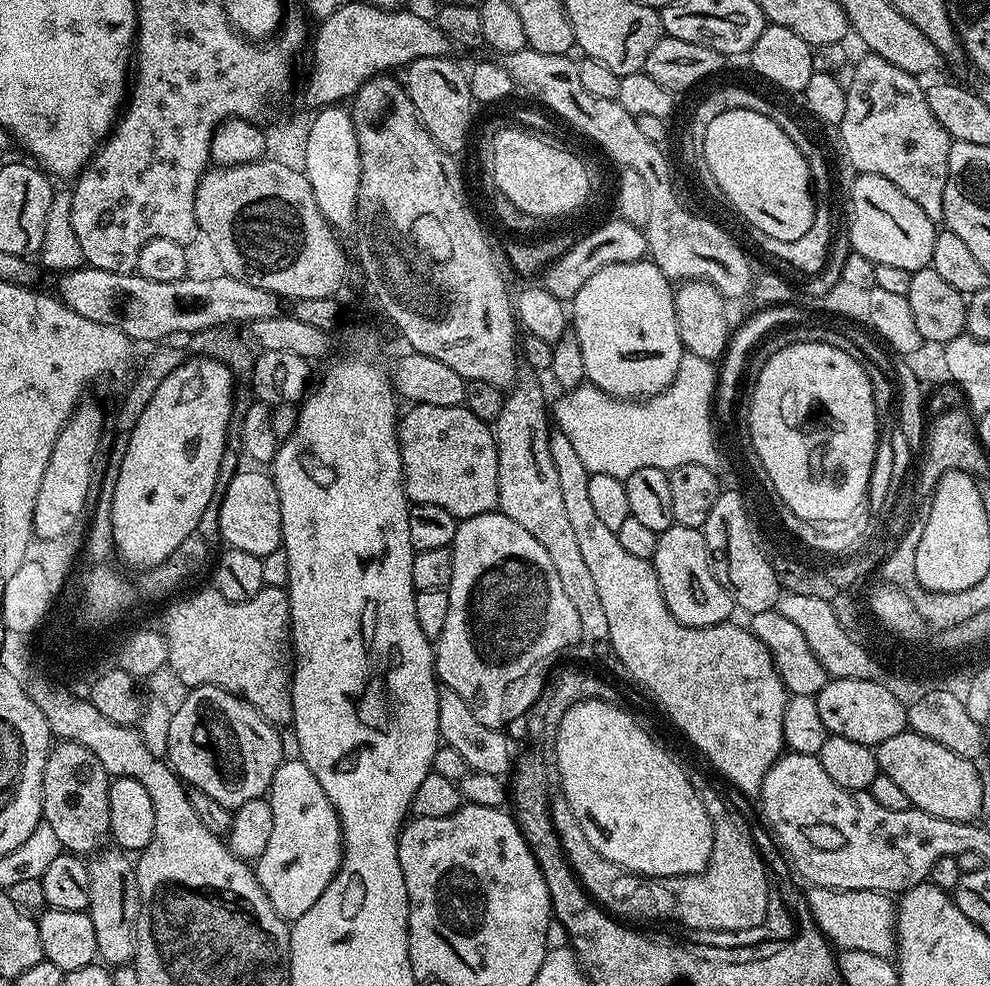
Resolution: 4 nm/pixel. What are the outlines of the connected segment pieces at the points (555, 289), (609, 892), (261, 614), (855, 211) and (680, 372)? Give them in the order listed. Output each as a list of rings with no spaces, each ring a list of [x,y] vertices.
[[[605,220],[598,224],[593,232],[586,233],[581,240],[577,239],[572,248],[566,250],[566,254],[562,254],[543,269],[542,287],[550,290],[550,294],[554,294],[554,298],[571,302],[576,299],[578,290],[582,290],[584,283],[598,270],[611,264],[643,260],[648,256],[648,240],[644,237],[643,228],[635,228],[629,224],[609,224]]]
[[[702,778],[696,780],[697,792],[701,795],[702,810],[712,823],[712,849],[706,867],[697,875],[688,876],[688,888],[684,888],[684,896],[688,896],[688,904],[680,904],[680,892],[672,892],[668,896],[668,888],[664,884],[644,884],[644,876],[628,872],[622,866],[602,858],[590,841],[586,838],[582,825],[570,810],[570,802],[566,802],[563,794],[551,797],[548,809],[554,822],[554,830],[558,834],[558,842],[562,842],[562,850],[570,862],[577,879],[588,884],[604,904],[612,904],[616,912],[624,912],[624,916],[684,916],[688,924],[700,924],[700,928],[744,928],[744,924],[756,924],[760,916],[764,916],[764,883],[770,879],[770,873],[764,869],[764,860],[756,849],[756,840],[752,837],[752,828],[744,821],[744,816],[736,808],[731,808],[710,785]]]
[[[205,586],[201,592],[192,592],[189,596],[184,596],[181,600],[176,600],[164,612],[164,626],[162,633],[164,641],[168,643],[168,662],[167,667],[172,668],[172,672],[185,684],[185,689],[201,688],[207,684],[213,684],[216,688],[226,690],[230,694],[242,697],[247,704],[253,704],[254,707],[262,713],[271,724],[277,726],[291,725],[292,715],[294,714],[294,702],[292,701],[292,670],[293,661],[290,659],[290,602],[288,601],[288,593],[283,588],[265,587],[258,594],[254,594],[254,598],[250,598],[246,602],[230,602],[226,598],[222,598],[222,594],[218,594],[216,589],[211,586]]]
[[[865,172],[853,177],[852,189],[848,192],[852,221],[846,225],[852,251],[870,258],[875,265],[898,266],[910,273],[929,267],[938,228],[930,218],[926,218],[922,206],[906,198],[906,194],[902,194],[902,190],[898,190],[890,178]]]
[[[686,354],[681,358],[678,370],[674,374],[672,381],[662,389],[657,396],[647,398],[637,398],[634,400],[621,400],[614,396],[607,396],[600,388],[596,388],[593,384],[583,383],[577,384],[576,387],[567,389],[563,393],[564,397],[557,402],[556,408],[554,404],[554,424],[559,432],[566,434],[566,438],[570,438],[570,443],[574,445],[574,451],[578,454],[578,458],[582,458],[582,466],[586,466],[589,474],[614,474],[614,478],[625,481],[630,474],[634,474],[634,470],[642,470],[646,466],[654,466],[671,470],[678,466],[686,466],[687,464],[697,464],[698,466],[706,466],[707,468],[719,469],[720,452],[716,449],[716,440],[712,437],[712,404],[714,405],[714,397],[716,395],[716,385],[718,383],[718,368],[713,361],[706,358],[698,358]]]

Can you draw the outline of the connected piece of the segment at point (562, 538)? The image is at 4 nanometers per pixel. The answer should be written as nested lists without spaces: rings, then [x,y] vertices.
[[[521,379],[505,395],[502,414],[494,421],[496,433],[496,449],[498,449],[498,505],[499,511],[505,516],[514,518],[522,530],[527,530],[537,540],[550,557],[554,570],[558,570],[558,578],[562,581],[562,590],[566,598],[570,598],[574,611],[578,613],[581,633],[589,636],[589,641],[607,640],[608,627],[602,602],[598,598],[598,590],[594,586],[594,577],[586,567],[582,558],[582,550],[574,530],[570,530],[570,521],[566,518],[566,506],[562,503],[562,490],[558,483],[558,473],[554,470],[554,457],[550,454],[550,408],[544,405],[544,392],[532,380]]]

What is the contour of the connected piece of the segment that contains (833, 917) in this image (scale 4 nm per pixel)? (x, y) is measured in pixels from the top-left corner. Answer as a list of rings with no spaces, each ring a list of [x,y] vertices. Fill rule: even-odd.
[[[813,885],[807,889],[806,910],[820,932],[839,949],[866,950],[879,956],[891,957],[895,951],[895,903],[881,892],[838,891]]]

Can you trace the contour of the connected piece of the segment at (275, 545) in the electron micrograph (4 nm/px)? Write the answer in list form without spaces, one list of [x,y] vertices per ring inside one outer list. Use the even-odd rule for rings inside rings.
[[[256,471],[260,472],[237,472],[222,498],[220,520],[222,540],[227,547],[262,558],[282,546],[282,514],[276,483],[267,471]]]

